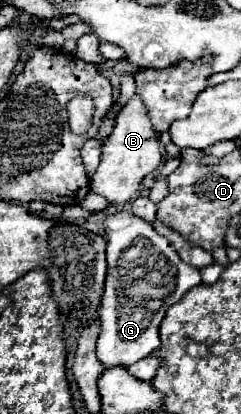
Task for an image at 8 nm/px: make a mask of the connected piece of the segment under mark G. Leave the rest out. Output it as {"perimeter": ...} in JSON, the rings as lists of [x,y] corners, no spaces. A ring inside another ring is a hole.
{"perimeter":[[[116,212],[106,218],[104,222],[106,236],[108,236],[108,272],[104,294],[100,302],[100,322],[102,334],[98,338],[96,356],[98,360],[112,368],[112,366],[130,366],[140,358],[150,356],[160,346],[158,326],[166,314],[166,310],[176,304],[190,288],[202,284],[200,270],[184,264],[180,256],[176,256],[176,248],[172,248],[170,240],[160,236],[152,224],[144,222],[142,218],[130,212]],[[130,270],[128,276],[118,276],[120,272]],[[148,282],[148,284],[144,284]],[[130,286],[138,286],[142,290],[142,298],[132,304],[126,296]]]}

